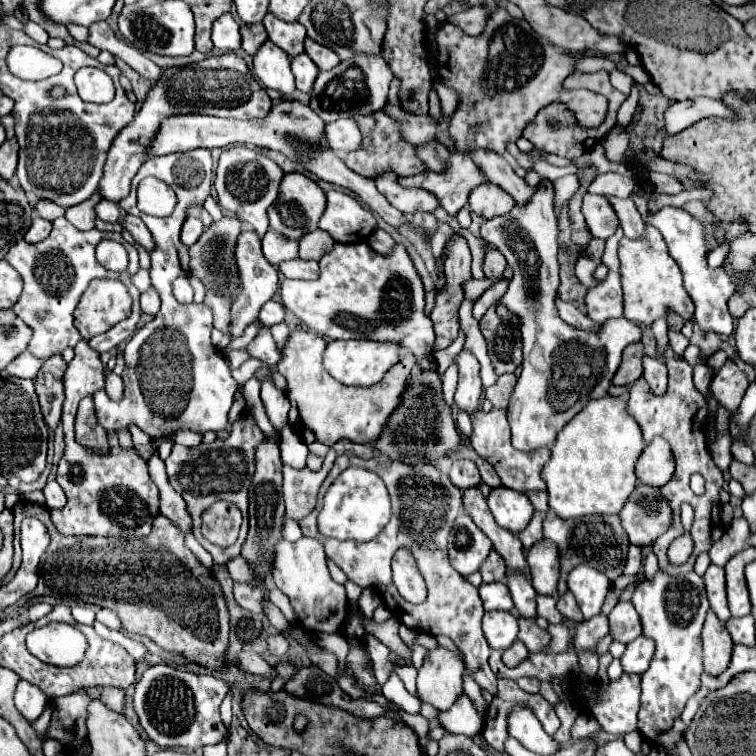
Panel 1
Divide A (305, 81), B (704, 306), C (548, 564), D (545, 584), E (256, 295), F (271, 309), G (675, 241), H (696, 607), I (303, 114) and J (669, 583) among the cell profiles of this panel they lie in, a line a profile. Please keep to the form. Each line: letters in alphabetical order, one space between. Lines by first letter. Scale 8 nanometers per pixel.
A
B G
C D
E
F
H J
I

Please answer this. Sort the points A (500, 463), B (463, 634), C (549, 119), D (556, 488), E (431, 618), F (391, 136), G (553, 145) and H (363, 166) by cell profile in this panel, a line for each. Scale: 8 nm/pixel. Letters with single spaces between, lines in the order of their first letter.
A
B E
C G
D
F H

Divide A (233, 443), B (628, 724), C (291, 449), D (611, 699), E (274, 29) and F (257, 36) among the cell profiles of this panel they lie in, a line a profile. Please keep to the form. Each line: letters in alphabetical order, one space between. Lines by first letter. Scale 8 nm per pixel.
A
B D
C
E
F

